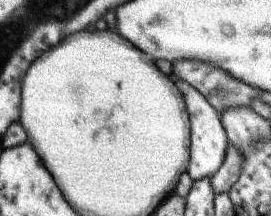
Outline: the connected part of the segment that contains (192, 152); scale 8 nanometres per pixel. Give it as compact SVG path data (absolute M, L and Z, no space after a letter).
M182 80L174 82L174 86L180 90L180 96L182 96L182 100L184 100L184 108L186 108L188 122L190 123L188 164L185 171L193 181L200 180L200 178L210 178L215 170L220 168L220 164L222 164L222 160L224 160L224 156L226 156L228 138L226 138L226 134L224 134L218 113L206 102L206 98L204 98L200 92L196 92L190 84L186 84L186 82Z

